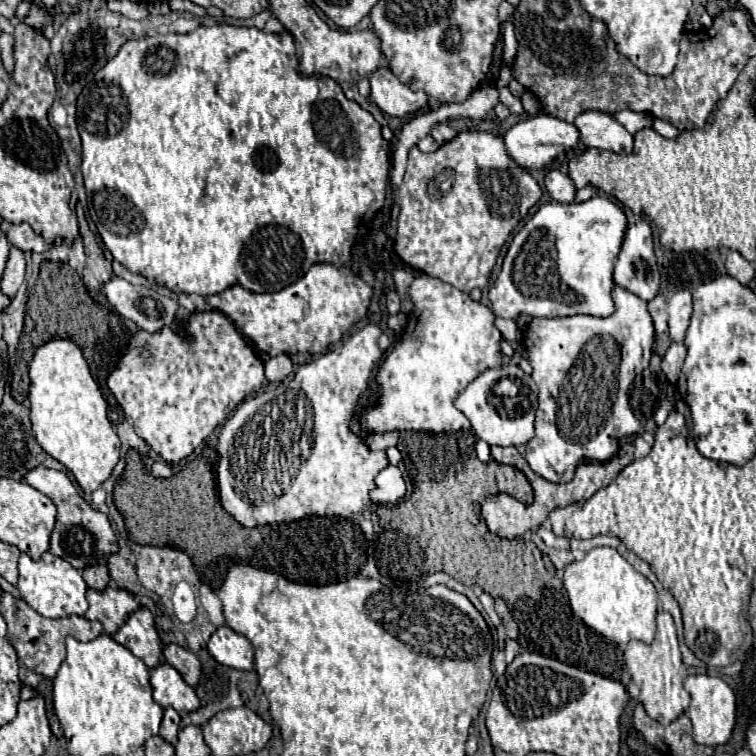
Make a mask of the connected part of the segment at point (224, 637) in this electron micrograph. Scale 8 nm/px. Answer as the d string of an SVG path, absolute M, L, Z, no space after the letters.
M221 625L207 641L209 653L227 667L249 671L253 669L253 645L245 635L235 633L231 627Z

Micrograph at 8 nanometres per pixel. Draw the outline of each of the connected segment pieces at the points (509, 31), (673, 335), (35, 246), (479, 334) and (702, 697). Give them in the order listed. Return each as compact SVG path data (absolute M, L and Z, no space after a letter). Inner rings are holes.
M510 19L502 24L503 39L505 39L505 51L503 51L503 63L511 61L517 53L517 39L515 37L514 24Z
M687 289L677 291L669 303L667 303L667 315L669 315L669 339L673 343L683 343L683 337L689 327L689 317L691 317L691 293Z
M29 223L11 225L11 229L7 233L7 239L9 239L11 245L19 247L25 253L33 253L33 251L43 253L43 251L49 251L53 247L53 243L49 243L47 239L43 239L43 235L35 233Z
M429 275L415 277L411 285L411 299L415 305L415 311L409 315L409 329L403 333L401 341L393 347L393 351L383 361L377 383L381 389L379 405L373 409L367 409L363 413L363 425L367 431L383 433L393 429L413 429L413 431L467 431L471 427L469 419L455 409L453 399L485 369L501 369L501 333L495 327L495 315L489 307L471 301L471 297L463 291L457 291L455 287L449 287L449 283L441 283L441 279L433 279Z
M689 675L685 679L685 689L691 693L689 719L693 723L693 739L701 745L711 745L711 747L727 743L735 725L735 695L731 687L719 677Z

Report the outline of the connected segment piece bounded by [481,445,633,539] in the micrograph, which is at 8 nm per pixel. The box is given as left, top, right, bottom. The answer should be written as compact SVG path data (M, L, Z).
M627 445L625 449L621 449L613 459L605 462L585 462L579 464L579 469L573 477L573 481L569 483L549 483L545 481L543 477L539 477L537 473L531 471L531 467L527 465L527 461L519 455L519 451L515 447L491 447L491 457L497 461L497 463L505 463L505 465L511 465L515 469L519 469L521 473L525 473L525 477L529 479L531 487L533 487L533 493L535 493L535 501L531 505L525 505L525 503L519 503L517 499L509 497L509 495L494 495L488 496L483 501L483 507L481 507L481 515L483 519L487 521L487 527L491 533L499 535L499 537L507 537L507 539L515 539L515 537L521 537L525 531L537 531L539 525L547 519L547 515L557 509L557 507L567 507L571 503L577 503L577 501L585 501L589 499L593 493L597 493L599 489L607 487L619 473L623 467L627 467L631 461L633 461L633 447Z

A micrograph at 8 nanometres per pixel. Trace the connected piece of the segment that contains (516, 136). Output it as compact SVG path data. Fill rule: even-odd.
M537 113L517 123L505 133L505 145L511 159L515 159L523 169L541 169L543 165L551 163L561 151L577 145L577 141L579 141L579 131L573 123L567 123L563 119L545 113Z

